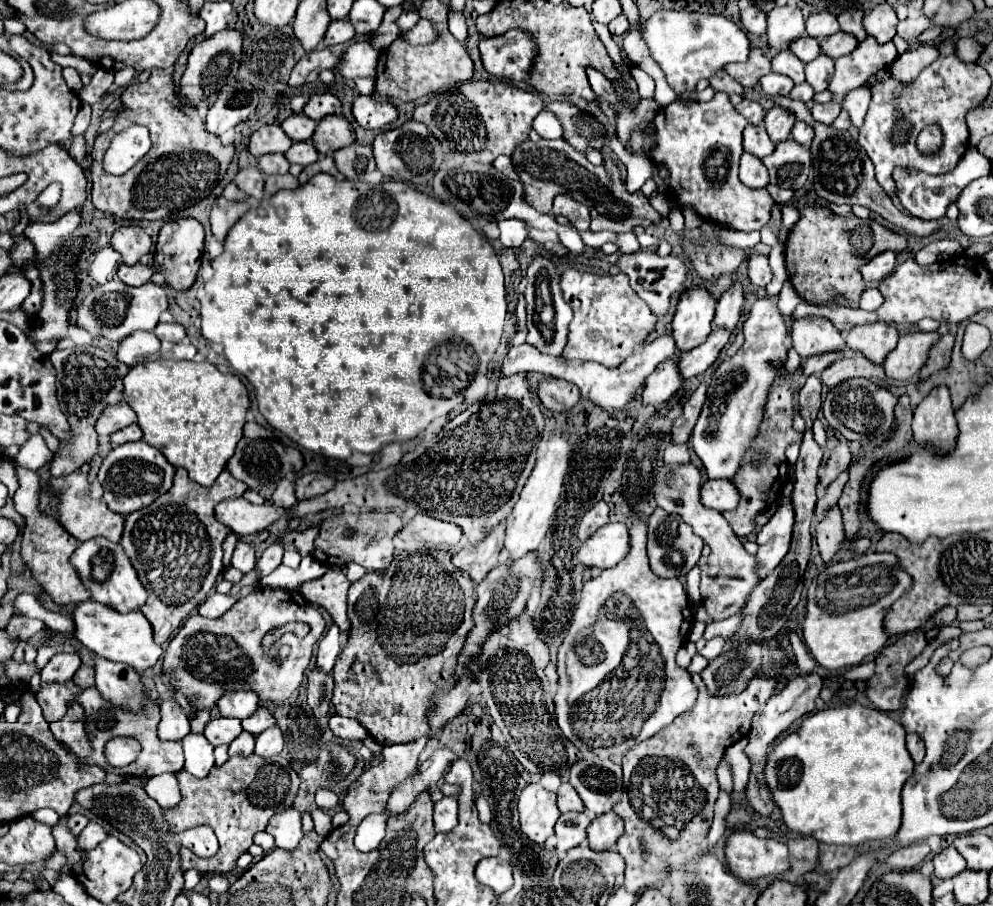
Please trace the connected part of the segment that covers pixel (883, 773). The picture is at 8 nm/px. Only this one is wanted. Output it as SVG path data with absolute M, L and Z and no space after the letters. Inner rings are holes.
M854 702L806 717L800 729L772 747L762 779L792 833L830 845L860 845L896 835L900 791L912 769L902 725L884 711Z

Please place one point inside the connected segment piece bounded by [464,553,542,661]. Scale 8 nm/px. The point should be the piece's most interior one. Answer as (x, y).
(502, 596)

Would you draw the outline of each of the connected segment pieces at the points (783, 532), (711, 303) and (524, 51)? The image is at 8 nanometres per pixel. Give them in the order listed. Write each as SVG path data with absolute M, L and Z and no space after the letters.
M780 503L770 517L770 521L758 533L758 579L762 581L776 565L784 559L790 547L794 527L794 507L792 503Z
M704 285L686 289L680 295L672 321L672 335L680 351L690 351L706 341L712 331L714 311L716 299Z
M512 29L498 37L484 37L480 41L480 57L490 75L506 81L524 81L534 69L538 45L532 33Z

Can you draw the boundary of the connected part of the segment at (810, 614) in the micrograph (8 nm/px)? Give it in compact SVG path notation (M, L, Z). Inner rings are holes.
M864 553L848 561L840 561L826 567L808 587L806 615L802 621L804 645L808 647L814 661L828 671L842 671L860 665L868 655L878 653L888 639L888 635L884 633L882 619L890 609L890 605L906 591L906 587L910 587L910 575L898 567L898 559L892 553L884 553L884 555Z

